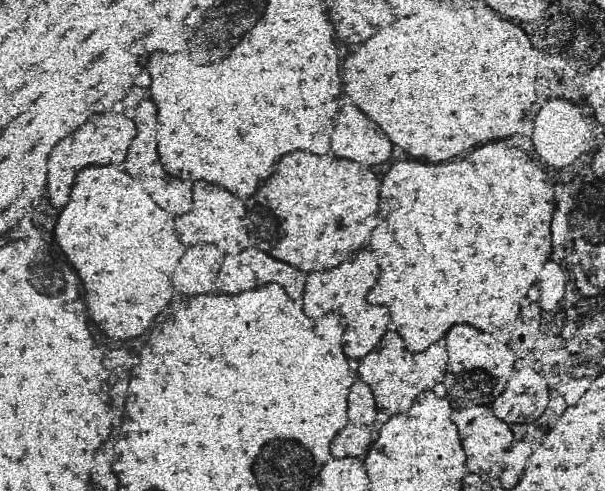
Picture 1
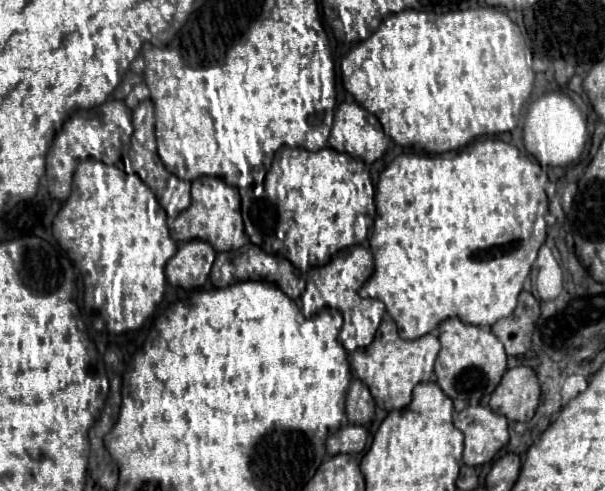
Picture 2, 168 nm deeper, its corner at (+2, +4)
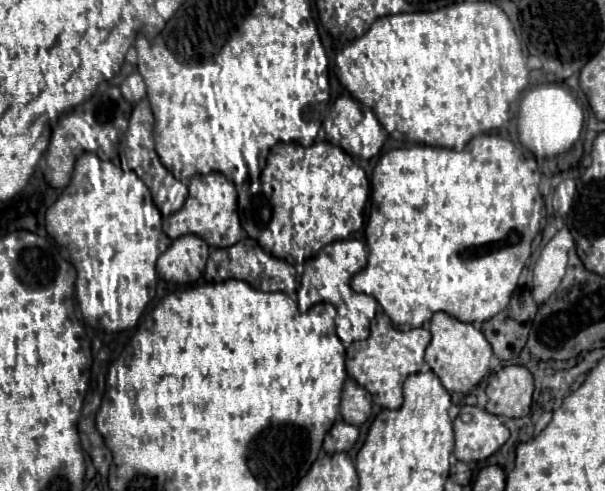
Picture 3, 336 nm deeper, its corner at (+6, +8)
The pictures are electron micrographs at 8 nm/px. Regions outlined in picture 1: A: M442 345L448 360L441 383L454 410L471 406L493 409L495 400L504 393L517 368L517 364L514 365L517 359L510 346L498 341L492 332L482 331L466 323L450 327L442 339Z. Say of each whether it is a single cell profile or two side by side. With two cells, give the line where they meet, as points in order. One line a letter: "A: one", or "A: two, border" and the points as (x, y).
A: one

